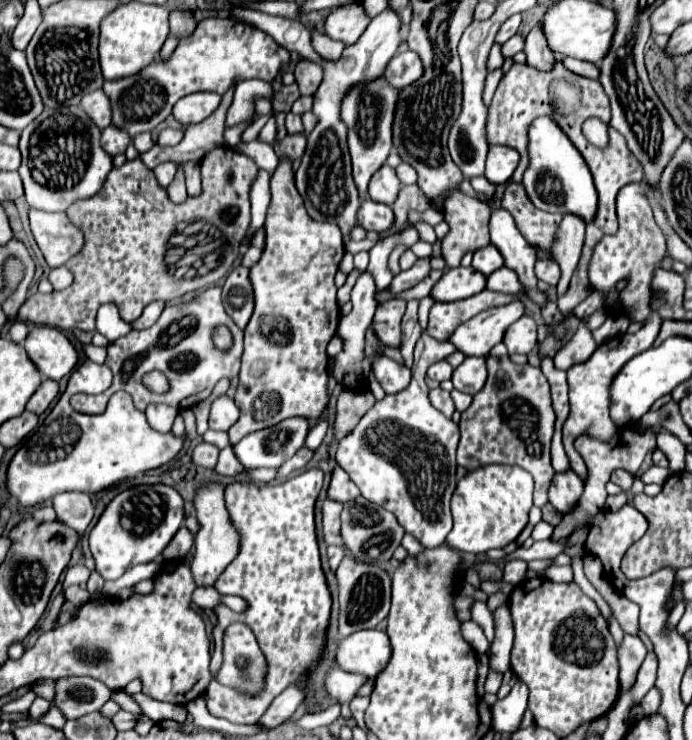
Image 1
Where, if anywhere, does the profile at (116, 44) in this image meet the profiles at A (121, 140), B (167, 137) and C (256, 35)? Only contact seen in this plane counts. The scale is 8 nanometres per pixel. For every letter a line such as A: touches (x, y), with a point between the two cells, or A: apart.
A: apart
B: apart
C: touches (134, 73)

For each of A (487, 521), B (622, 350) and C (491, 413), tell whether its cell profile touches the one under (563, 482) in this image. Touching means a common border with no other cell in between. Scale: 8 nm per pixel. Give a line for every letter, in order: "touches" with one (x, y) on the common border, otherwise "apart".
A: apart
B: touches (577, 475)
C: touches (549, 487)

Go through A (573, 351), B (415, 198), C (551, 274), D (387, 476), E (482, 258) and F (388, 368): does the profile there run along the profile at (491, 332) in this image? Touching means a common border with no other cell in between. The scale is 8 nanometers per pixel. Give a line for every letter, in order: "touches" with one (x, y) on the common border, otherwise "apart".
A: apart
B: apart
C: apart
D: touches (452, 344)
E: apart
F: apart

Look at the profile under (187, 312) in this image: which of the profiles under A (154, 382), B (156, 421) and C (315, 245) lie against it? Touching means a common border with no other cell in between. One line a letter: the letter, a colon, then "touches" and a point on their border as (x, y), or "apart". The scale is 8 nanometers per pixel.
A: touches (152, 389)
B: touches (162, 403)
C: touches (242, 353)

